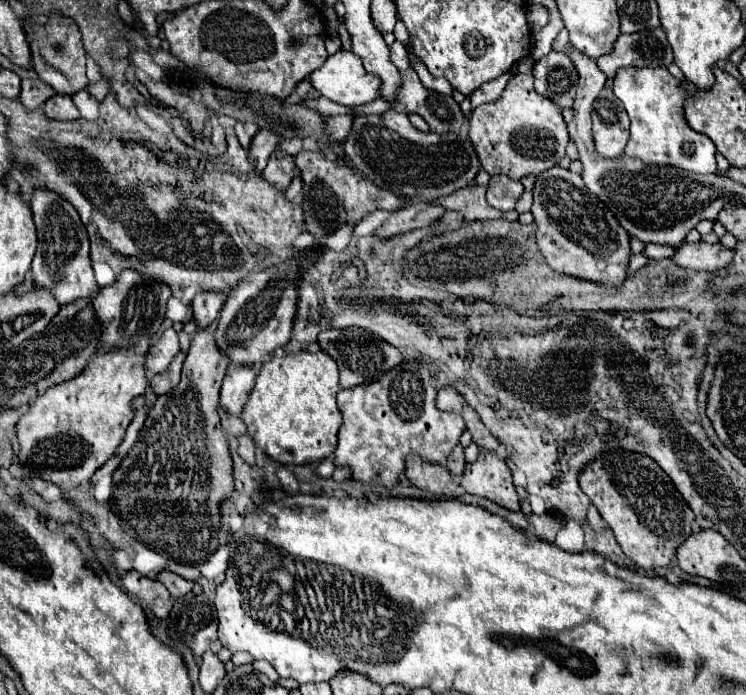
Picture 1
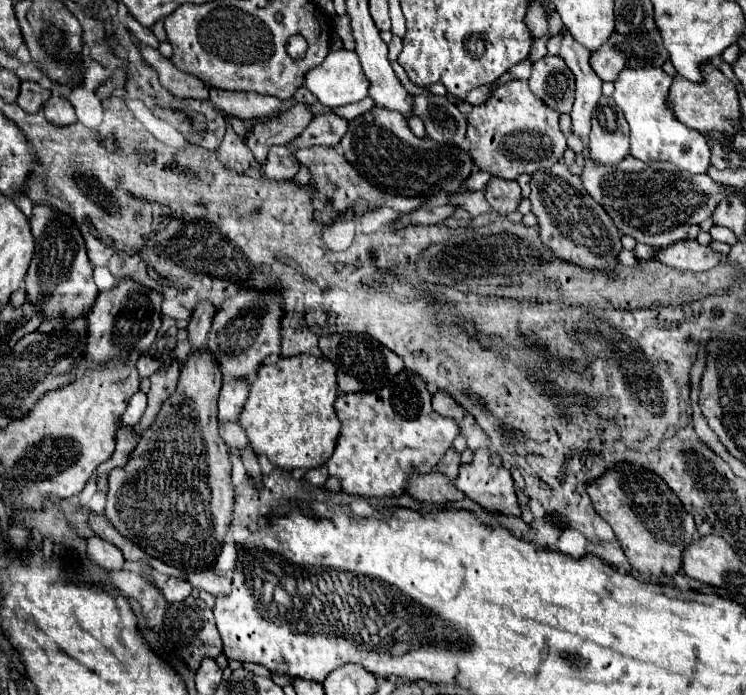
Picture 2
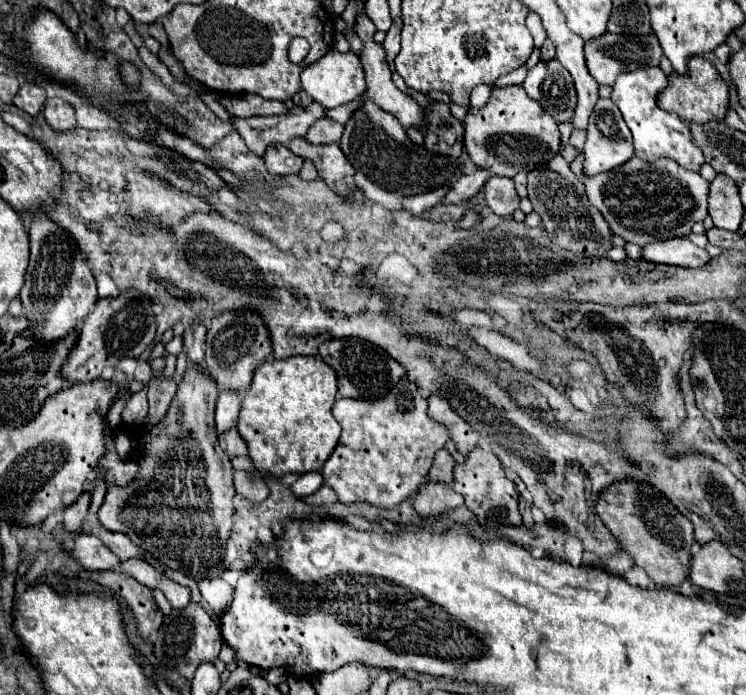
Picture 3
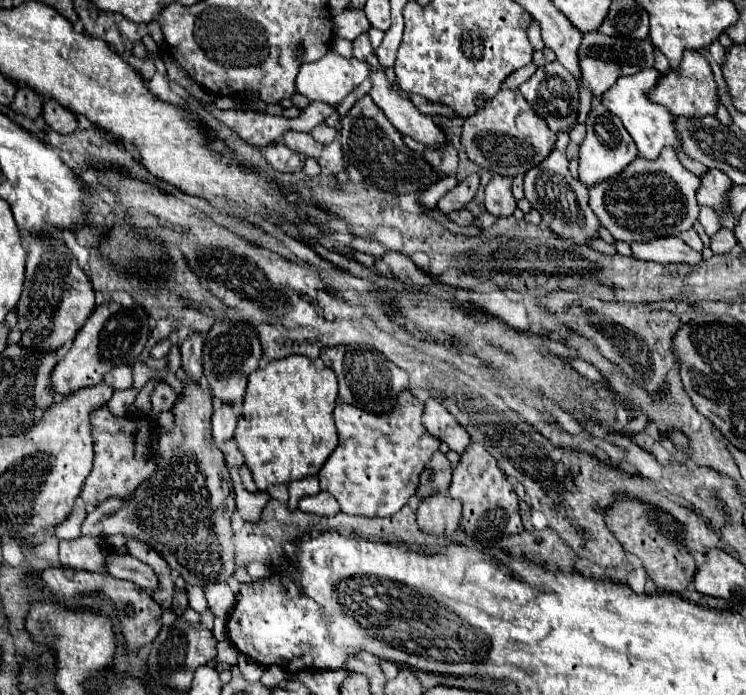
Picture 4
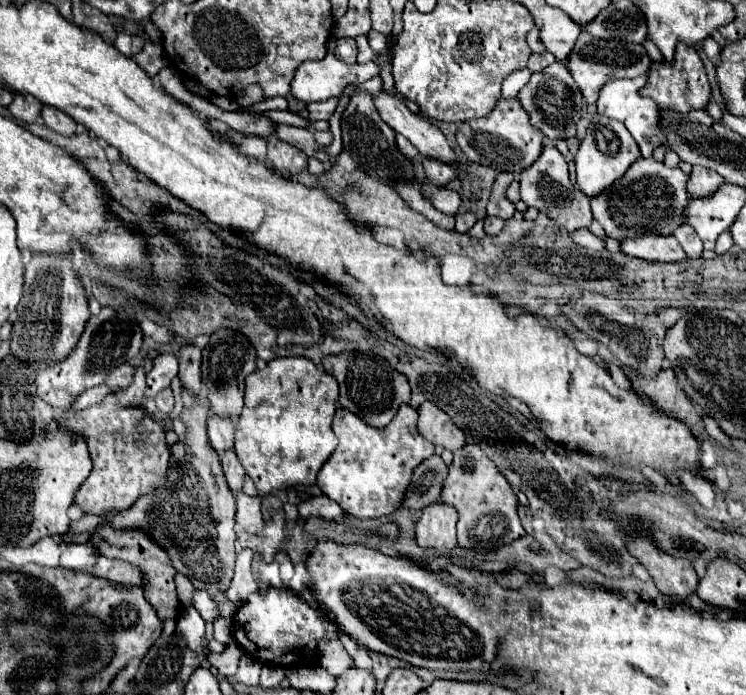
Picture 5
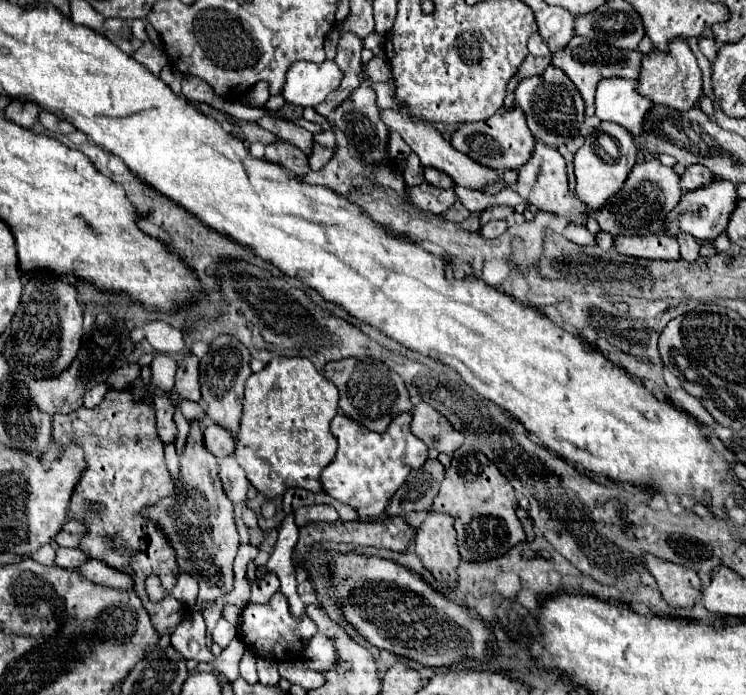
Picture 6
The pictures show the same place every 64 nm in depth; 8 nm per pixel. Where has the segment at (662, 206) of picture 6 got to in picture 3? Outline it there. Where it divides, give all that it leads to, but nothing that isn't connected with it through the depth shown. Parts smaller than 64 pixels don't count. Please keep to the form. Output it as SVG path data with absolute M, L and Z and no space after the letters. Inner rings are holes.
M634 156L614 170L596 176L584 174L582 184L590 202L604 214L606 222L610 222L614 234L638 246L688 236L692 224L702 222L708 214L710 182L692 170L682 170L682 166L670 162L670 158L642 162Z

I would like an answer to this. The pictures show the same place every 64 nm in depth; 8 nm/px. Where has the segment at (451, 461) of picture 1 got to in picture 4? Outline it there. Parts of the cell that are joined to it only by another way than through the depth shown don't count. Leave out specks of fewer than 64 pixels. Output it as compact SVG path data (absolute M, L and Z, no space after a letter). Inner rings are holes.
M436 452L430 460L430 464L426 466L426 470L422 472L420 478L420 488L418 488L418 498L426 498L426 494L434 494L434 492L448 492L452 480L452 466L446 458L446 454Z

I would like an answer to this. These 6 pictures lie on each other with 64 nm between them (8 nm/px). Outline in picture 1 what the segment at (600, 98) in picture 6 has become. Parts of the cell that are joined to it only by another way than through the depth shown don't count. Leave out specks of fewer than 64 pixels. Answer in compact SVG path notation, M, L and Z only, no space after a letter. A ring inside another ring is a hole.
M622 68L612 80L612 88L630 116L630 140L624 148L626 156L640 158L644 164L676 166L688 172L718 172L714 142L694 132L684 118L684 106L690 94L666 68Z

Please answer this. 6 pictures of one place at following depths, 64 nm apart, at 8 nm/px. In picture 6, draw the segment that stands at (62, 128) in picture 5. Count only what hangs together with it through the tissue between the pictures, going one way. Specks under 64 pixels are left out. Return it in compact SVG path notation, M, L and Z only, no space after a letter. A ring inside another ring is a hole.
M42 110L38 118L40 118L40 122L42 122L42 126L44 126L46 130L50 130L50 132L60 132L60 118L58 118L56 114L50 114L48 110Z

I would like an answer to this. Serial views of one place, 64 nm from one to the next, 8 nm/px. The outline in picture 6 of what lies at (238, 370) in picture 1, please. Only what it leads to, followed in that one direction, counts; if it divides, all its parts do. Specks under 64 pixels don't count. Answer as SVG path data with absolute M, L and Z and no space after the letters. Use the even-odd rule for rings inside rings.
M208 420L206 426L204 426L204 442L206 442L206 448L214 456L224 458L224 456L230 456L234 452L234 442L236 440L226 428L222 428L222 426Z

